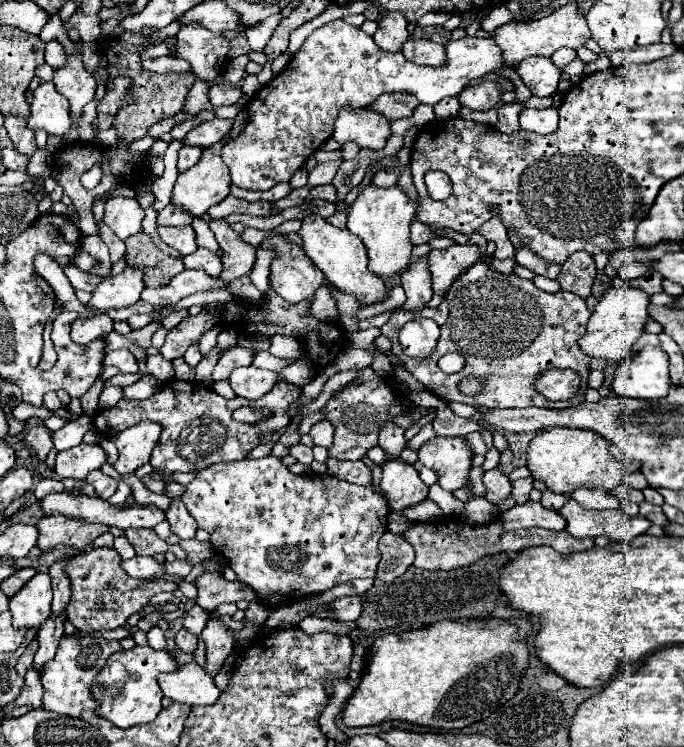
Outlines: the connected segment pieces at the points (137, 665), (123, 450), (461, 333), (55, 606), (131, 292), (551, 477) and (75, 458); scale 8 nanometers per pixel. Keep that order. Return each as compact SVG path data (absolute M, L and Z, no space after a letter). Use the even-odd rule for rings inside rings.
M134 646L132 650L114 652L106 666L102 668L102 674L96 676L94 686L90 688L94 700L98 700L98 716L110 720L118 728L130 728L136 724L152 722L158 712L162 710L162 690L158 686L156 676L160 672L172 672L178 668L178 662L174 656L166 650L152 650L150 646Z
M144 420L136 426L130 426L114 436L114 444L118 448L118 460L114 464L118 474L136 472L150 460L154 446L158 444L162 426L152 420Z
M476 262L452 284L440 306L422 308L422 312L394 312L380 330L392 340L392 352L404 362L404 368L408 372L412 370L410 374L416 380L444 400L487 408L570 408L584 402L584 390L588 388L590 356L578 348L576 340L586 332L590 314L592 312L580 296L564 290L548 294L538 290L532 280L496 272L488 262ZM414 318L432 318L440 326L438 344L426 360L406 356L398 342L398 328ZM448 352L464 356L466 368L462 372L444 374L438 368L438 360ZM550 368L570 368L580 374L578 398L552 402L536 392L534 380L538 378L538 372ZM470 376L484 380L484 388L476 396L466 396L458 390L460 382Z
M58 560L50 566L48 570L50 580L52 580L52 590L54 590L54 600L52 600L52 616L58 612L64 612L68 602L70 602L70 580L64 572L64 562Z
M128 266L124 272L112 278L104 278L88 304L90 310L100 310L106 312L110 308L124 308L140 300L144 288L144 276L142 270Z
M562 426L546 428L540 430L528 444L528 470L534 480L544 482L552 492L558 494L572 494L576 488L600 488L610 492L622 484L628 464L614 460L608 448L610 444L590 430Z
M78 444L76 448L58 452L56 474L62 478L84 480L92 470L98 470L106 462L106 452L98 444Z

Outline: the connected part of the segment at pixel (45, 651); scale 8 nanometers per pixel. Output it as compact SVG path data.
M60 614L56 618L48 618L40 628L38 628L38 642L40 642L40 648L34 656L34 668L38 672L44 670L44 664L48 664L54 654L56 654L56 648L64 636L64 622L66 622L66 614Z

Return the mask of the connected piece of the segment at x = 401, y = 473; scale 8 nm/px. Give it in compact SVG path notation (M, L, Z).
M388 460L382 466L380 488L386 492L390 510L394 512L402 512L428 498L428 486L420 480L416 466L400 460Z

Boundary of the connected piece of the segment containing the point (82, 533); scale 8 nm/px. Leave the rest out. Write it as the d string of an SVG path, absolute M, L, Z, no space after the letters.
M46 516L38 522L38 548L52 550L58 544L66 544L82 550L108 530L106 524L86 524L84 520L70 520L68 516Z

